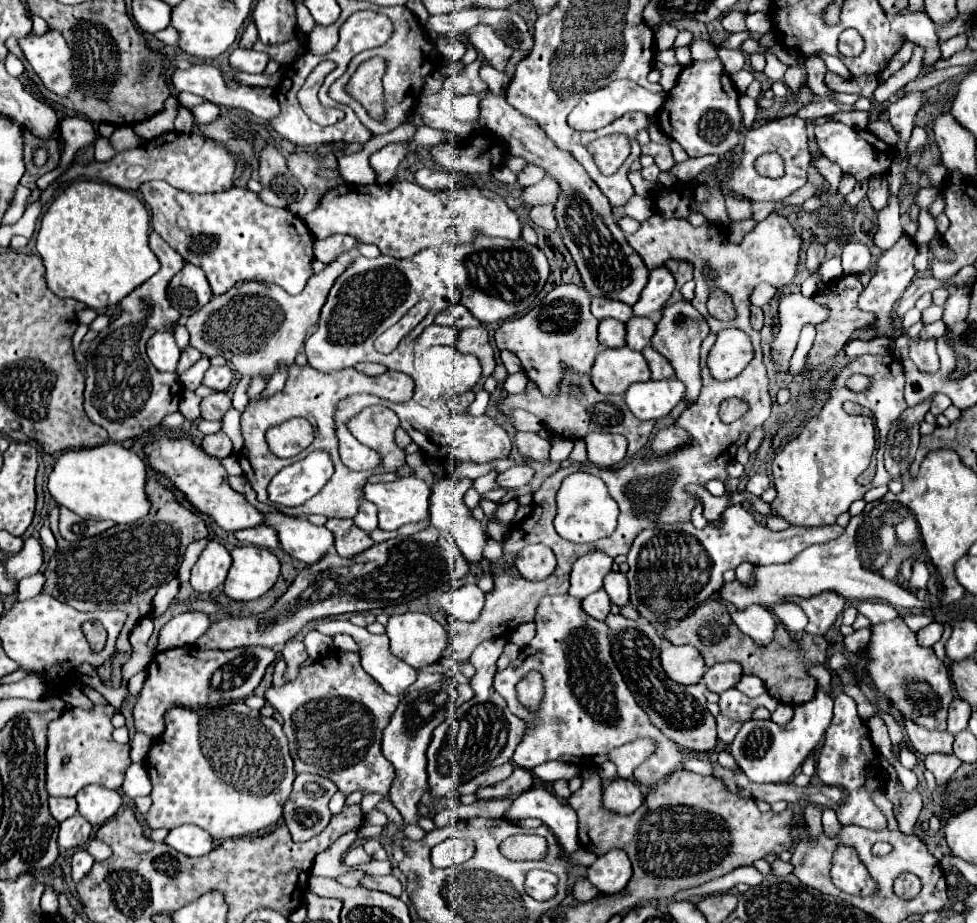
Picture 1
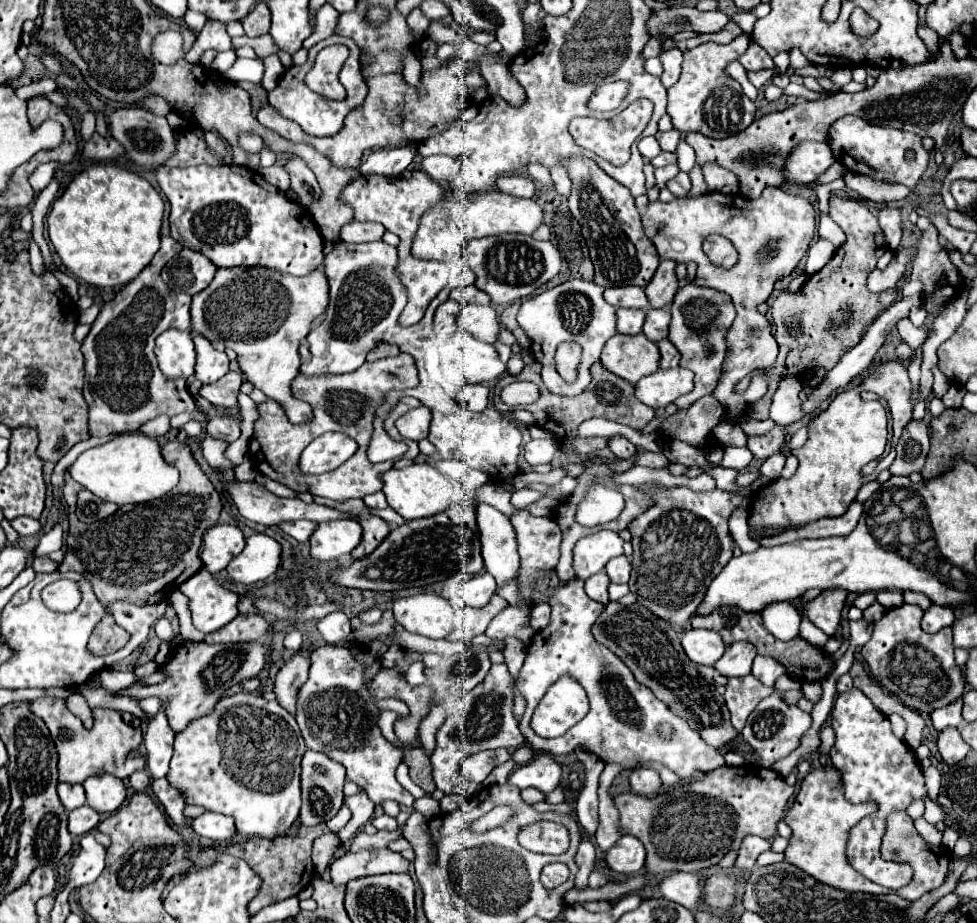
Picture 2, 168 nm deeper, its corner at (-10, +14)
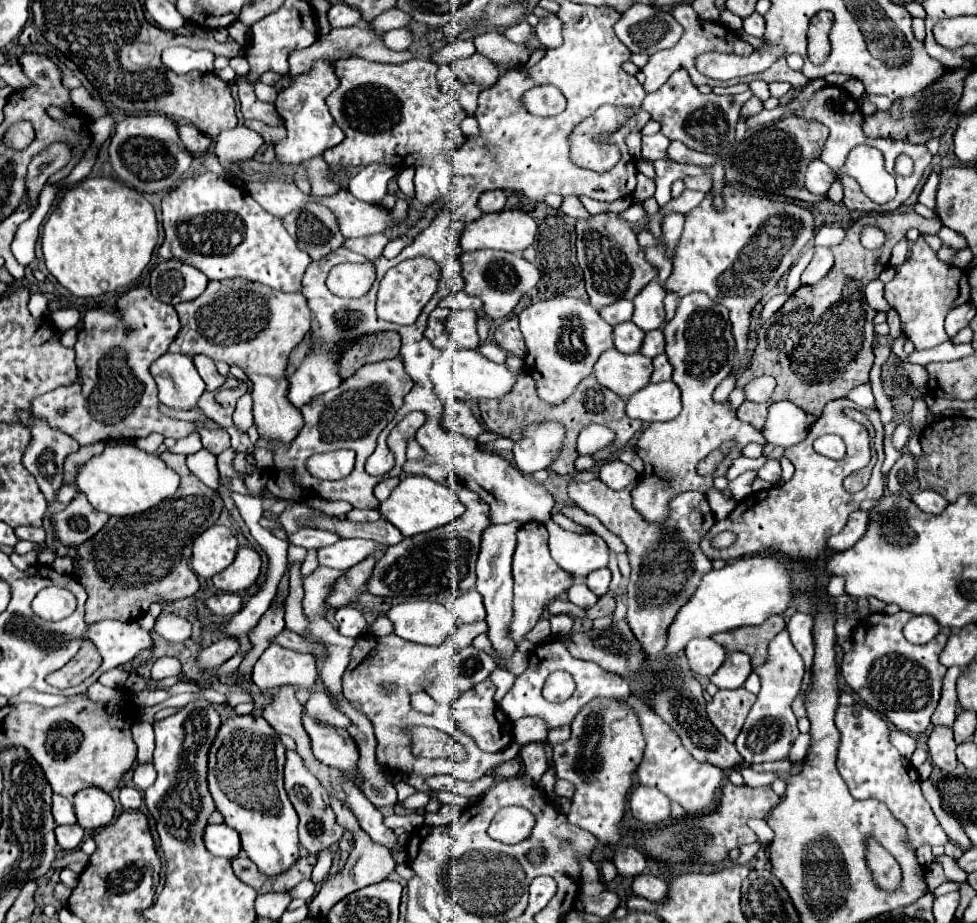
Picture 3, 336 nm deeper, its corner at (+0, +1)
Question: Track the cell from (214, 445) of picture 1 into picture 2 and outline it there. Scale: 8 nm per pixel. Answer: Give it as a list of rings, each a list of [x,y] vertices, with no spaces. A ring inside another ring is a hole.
[[[210,418],[206,424],[206,432],[212,438],[224,440],[224,442],[234,442],[240,438],[240,424],[234,418]]]

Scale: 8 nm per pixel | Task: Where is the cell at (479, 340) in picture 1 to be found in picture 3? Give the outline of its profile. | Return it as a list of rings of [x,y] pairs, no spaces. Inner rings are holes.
[[[450,311],[446,317],[446,333],[452,343],[464,347],[464,349],[476,349],[478,347],[478,333],[476,333],[476,311]]]

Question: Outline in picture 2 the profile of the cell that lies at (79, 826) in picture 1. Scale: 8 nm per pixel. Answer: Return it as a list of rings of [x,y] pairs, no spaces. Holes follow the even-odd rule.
[[[84,804],[84,806],[70,812],[68,830],[74,836],[82,836],[82,834],[92,832],[98,826],[98,822],[100,822],[100,814],[94,808],[90,808],[88,804]]]

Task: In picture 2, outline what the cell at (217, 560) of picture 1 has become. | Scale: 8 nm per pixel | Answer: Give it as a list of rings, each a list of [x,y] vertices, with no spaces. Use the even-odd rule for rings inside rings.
[[[216,524],[204,534],[204,550],[200,558],[204,568],[210,570],[210,574],[218,574],[242,550],[244,550],[244,536],[240,528],[230,524]]]

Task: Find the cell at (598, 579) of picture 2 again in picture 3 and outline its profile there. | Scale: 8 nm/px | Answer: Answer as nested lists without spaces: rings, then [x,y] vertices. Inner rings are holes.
[[[574,583],[570,589],[568,589],[568,601],[582,607],[582,609],[590,609],[596,605],[598,597],[584,585],[584,583]]]

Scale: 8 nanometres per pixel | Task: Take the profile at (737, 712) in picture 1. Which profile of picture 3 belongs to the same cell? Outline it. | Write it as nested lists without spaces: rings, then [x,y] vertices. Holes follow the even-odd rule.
[[[744,687],[734,691],[718,691],[712,701],[706,705],[708,719],[712,725],[728,739],[734,741],[746,721],[750,707],[754,705],[756,695],[746,691]]]

